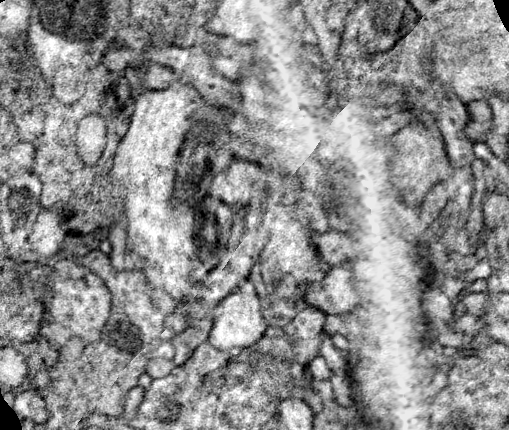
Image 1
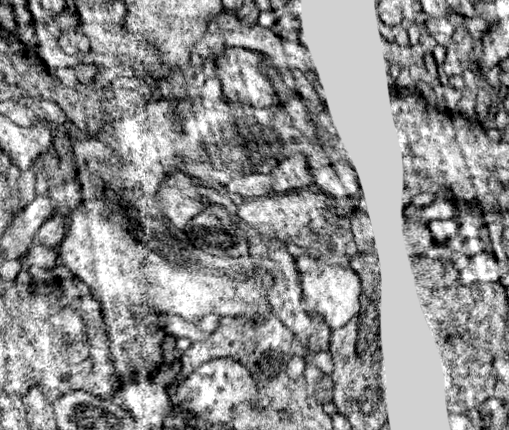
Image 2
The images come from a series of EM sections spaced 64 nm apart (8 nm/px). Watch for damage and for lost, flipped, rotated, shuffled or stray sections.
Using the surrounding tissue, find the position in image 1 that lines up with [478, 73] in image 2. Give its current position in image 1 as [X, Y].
[477, 327]

